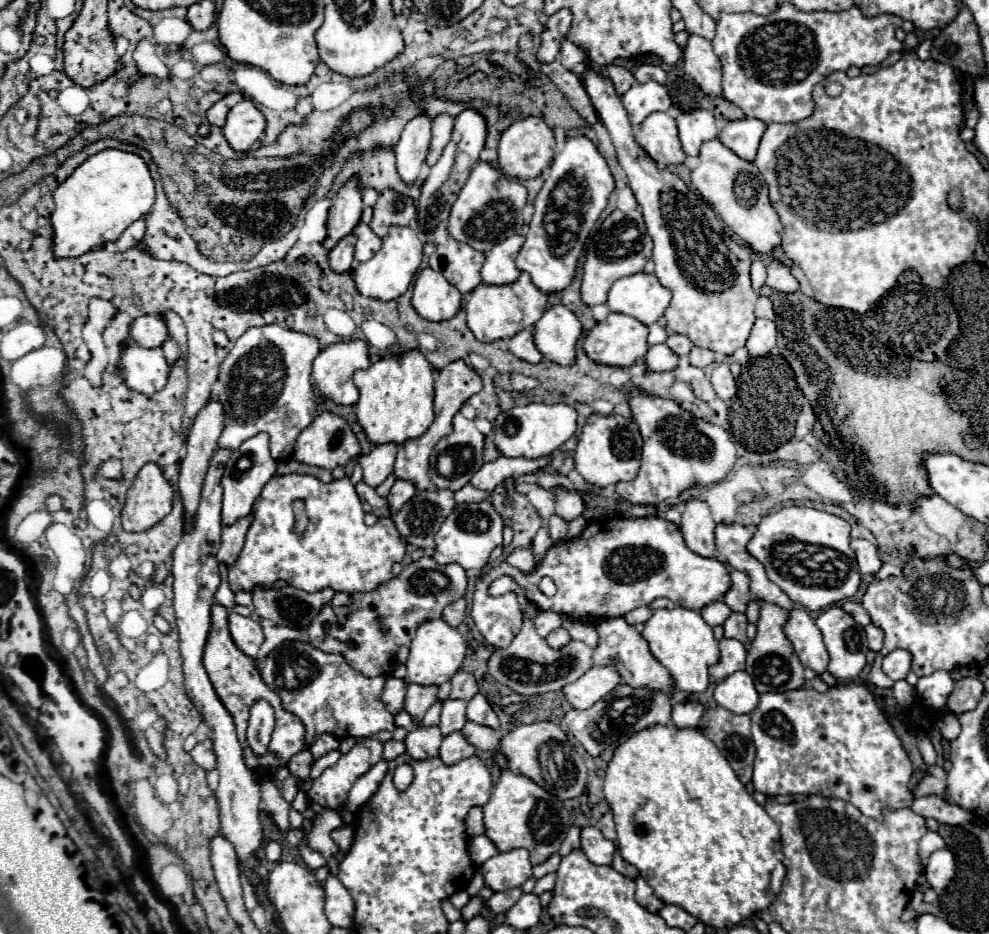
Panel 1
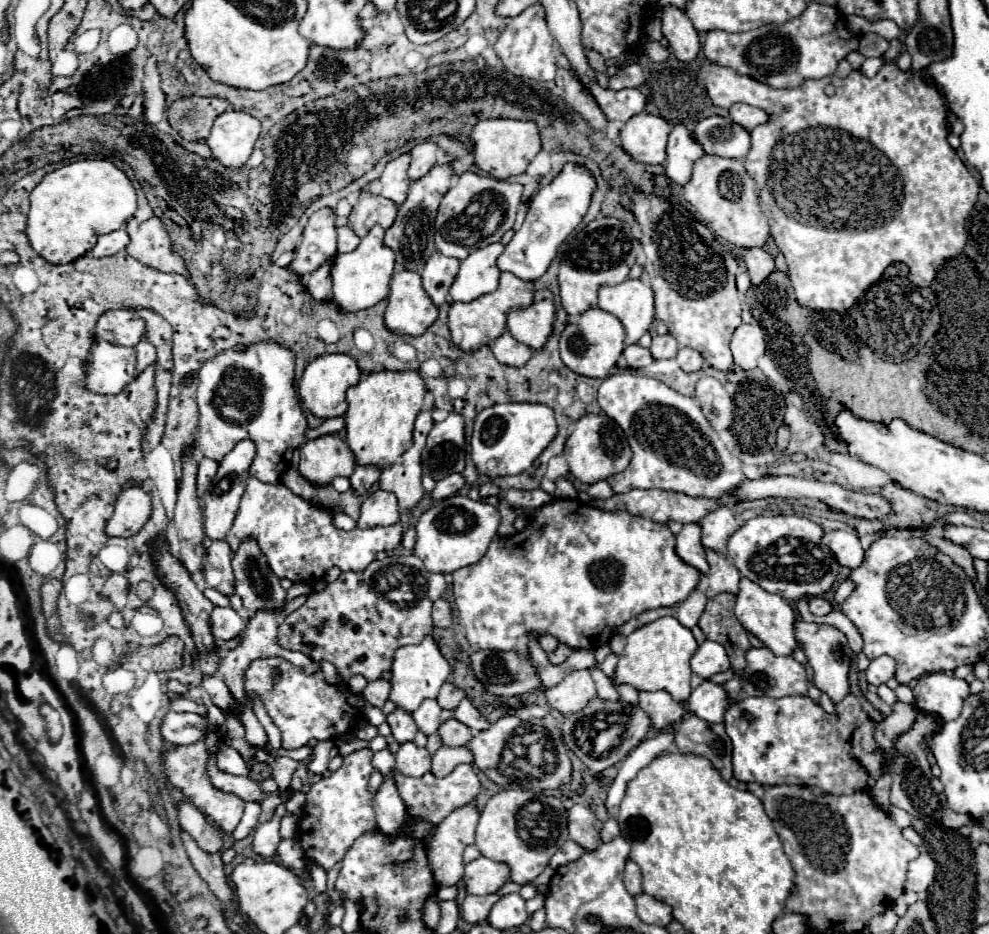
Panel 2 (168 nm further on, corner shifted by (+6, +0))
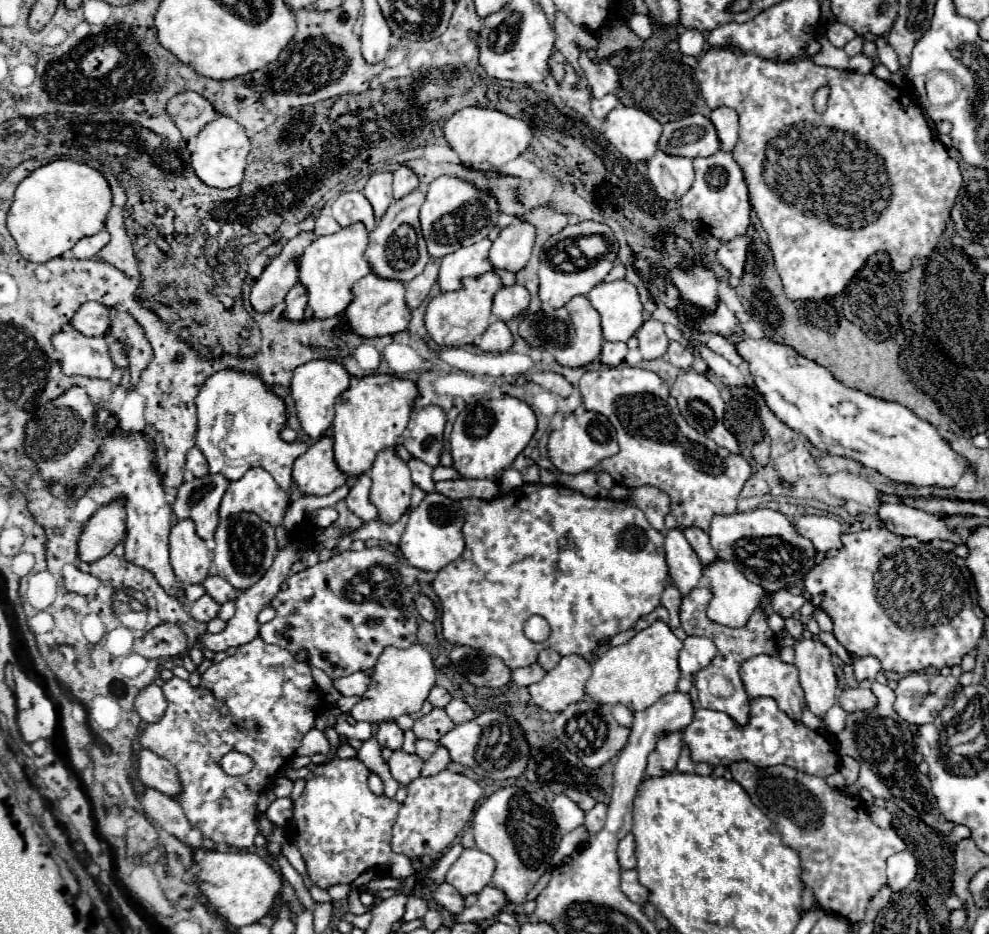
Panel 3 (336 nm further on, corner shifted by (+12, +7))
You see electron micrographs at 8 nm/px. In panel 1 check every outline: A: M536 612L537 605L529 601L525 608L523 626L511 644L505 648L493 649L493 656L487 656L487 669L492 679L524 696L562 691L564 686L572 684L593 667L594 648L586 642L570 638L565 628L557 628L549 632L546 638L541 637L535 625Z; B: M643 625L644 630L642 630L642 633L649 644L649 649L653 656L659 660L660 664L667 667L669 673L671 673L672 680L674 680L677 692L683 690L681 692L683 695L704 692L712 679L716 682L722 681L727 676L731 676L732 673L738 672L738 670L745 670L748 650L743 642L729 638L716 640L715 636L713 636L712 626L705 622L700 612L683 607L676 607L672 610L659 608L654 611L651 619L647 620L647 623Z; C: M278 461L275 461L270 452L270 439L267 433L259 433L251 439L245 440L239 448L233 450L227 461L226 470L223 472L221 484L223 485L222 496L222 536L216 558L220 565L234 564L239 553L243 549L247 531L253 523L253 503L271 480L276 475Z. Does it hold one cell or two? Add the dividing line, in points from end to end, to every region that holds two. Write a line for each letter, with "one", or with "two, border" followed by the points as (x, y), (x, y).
A: two, border (545, 638), (555, 648), (560, 647), (571, 639)
B: two, border (719, 641), (720, 657), (708, 670), (708, 674), (712, 678)
C: two, border (251, 513), (242, 515), (232, 523), (222, 525)

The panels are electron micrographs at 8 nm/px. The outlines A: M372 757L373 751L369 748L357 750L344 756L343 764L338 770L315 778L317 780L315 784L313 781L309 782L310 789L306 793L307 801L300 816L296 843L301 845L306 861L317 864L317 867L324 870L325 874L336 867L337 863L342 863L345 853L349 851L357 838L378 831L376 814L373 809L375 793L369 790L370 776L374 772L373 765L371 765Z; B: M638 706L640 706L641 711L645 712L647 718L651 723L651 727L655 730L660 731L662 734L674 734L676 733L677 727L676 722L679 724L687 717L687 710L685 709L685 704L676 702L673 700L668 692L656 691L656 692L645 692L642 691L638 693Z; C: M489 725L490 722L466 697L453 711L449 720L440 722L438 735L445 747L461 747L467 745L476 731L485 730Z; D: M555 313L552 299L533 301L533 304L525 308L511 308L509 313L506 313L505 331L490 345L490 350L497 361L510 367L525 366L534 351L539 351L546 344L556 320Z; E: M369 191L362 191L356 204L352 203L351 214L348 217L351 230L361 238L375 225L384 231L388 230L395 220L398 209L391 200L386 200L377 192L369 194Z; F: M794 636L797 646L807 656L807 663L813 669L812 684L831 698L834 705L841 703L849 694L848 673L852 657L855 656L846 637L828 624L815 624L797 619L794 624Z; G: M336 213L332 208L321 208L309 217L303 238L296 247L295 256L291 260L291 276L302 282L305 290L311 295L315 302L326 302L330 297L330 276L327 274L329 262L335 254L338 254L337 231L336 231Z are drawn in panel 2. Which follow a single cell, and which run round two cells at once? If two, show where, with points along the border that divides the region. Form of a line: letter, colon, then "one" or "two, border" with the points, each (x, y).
A: one
B: one
C: two, border (451, 717), (461, 721), (474, 732)
D: two, border (505, 329), (516, 339), (534, 350)
E: one
F: one
G: two, border (328, 263), (326, 262), (310, 274), (306, 274), (300, 280)

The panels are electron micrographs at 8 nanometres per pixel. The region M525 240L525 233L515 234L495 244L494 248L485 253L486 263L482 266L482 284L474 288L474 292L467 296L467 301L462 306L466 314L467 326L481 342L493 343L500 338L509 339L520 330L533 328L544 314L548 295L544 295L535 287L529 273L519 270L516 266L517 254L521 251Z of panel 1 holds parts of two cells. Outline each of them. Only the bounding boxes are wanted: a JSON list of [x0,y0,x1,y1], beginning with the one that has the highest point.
[[482,234,526,284],[462,271,548,343]]

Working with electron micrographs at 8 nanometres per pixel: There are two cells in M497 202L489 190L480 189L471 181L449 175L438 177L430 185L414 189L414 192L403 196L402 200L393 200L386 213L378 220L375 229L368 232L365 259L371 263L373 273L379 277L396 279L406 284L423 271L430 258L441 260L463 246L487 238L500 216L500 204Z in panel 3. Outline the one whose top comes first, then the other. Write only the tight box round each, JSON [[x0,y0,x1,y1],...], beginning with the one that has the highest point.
[[420,175,500,260],[365,187,429,284]]

